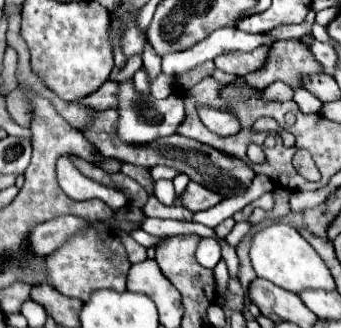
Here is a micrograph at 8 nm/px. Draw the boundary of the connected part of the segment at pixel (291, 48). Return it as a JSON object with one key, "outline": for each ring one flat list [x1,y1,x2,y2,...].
{"outline":[[275,41,271,47,269,61,257,73,247,75,247,83,255,89,265,89,275,81,285,81,289,87,301,85,301,75,321,73,313,55,299,41]]}

